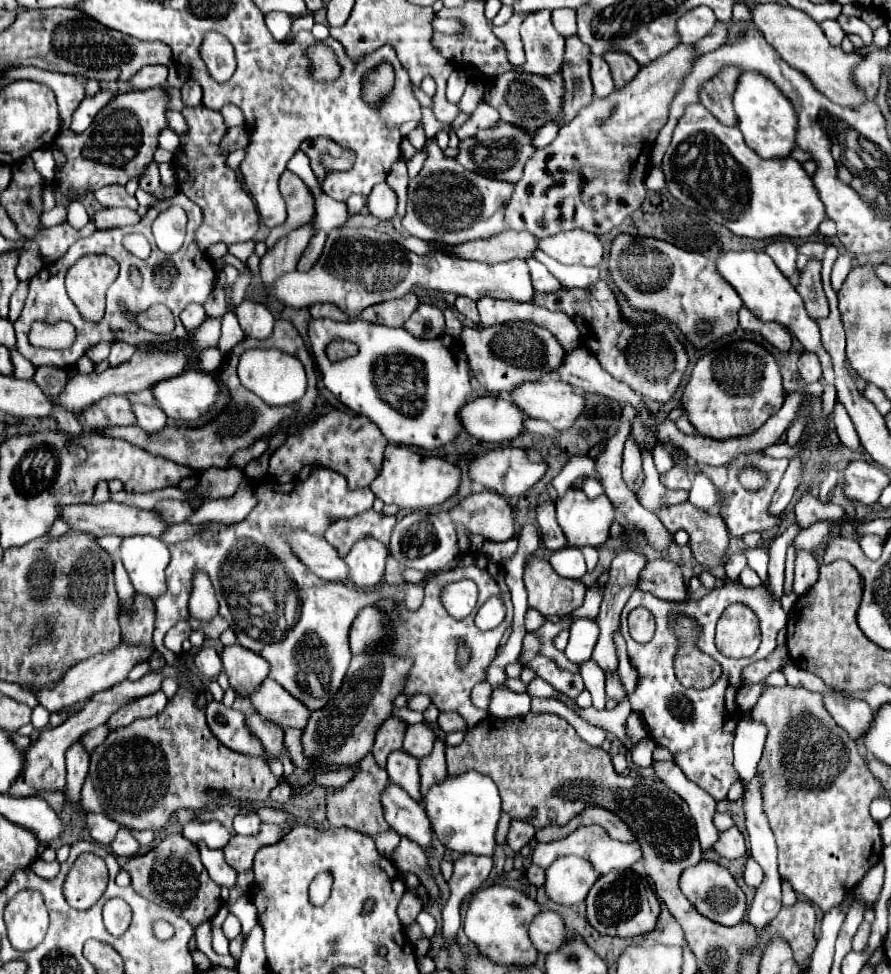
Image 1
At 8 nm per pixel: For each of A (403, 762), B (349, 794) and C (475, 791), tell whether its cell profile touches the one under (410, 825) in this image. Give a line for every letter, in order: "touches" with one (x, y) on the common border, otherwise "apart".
A: touches (405, 792)
B: touches (383, 813)
C: touches (428, 818)

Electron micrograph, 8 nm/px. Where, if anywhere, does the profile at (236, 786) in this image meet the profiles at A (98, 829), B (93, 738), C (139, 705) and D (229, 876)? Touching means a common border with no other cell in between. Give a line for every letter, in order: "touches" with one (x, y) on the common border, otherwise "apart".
A: touches (109, 817)
B: touches (102, 742)
C: touches (140, 718)
D: apart

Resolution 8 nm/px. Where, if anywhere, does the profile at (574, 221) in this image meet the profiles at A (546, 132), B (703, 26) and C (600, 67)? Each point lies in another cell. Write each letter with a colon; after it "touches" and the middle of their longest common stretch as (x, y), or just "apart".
A: touches (553, 139)
B: touches (688, 42)
C: touches (604, 96)

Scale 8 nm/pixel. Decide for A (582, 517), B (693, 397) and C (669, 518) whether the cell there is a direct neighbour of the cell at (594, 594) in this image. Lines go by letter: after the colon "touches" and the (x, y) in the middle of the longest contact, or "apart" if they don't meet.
A: apart
B: apart
C: apart

